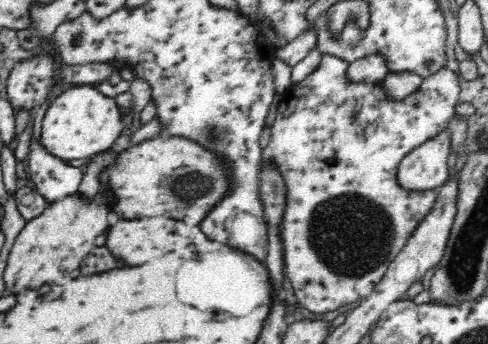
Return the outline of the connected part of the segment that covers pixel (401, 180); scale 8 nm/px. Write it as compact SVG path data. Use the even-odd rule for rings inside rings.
M446 130L409 152L398 163L398 185L407 192L437 190L450 178L447 160L450 138Z

